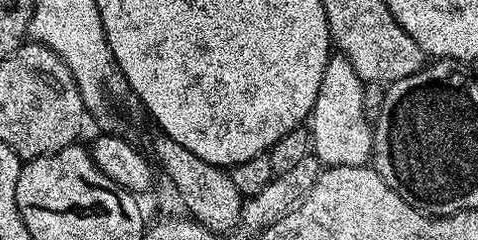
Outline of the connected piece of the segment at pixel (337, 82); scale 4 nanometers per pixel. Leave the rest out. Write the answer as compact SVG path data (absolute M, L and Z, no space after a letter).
M341 54L331 55L326 64L324 78L320 82L320 90L316 94L314 109L308 117L308 131L312 137L312 152L318 157L319 165L326 168L336 166L366 166L374 155L374 130L371 117L366 117L366 92L364 82L356 74L356 70Z

